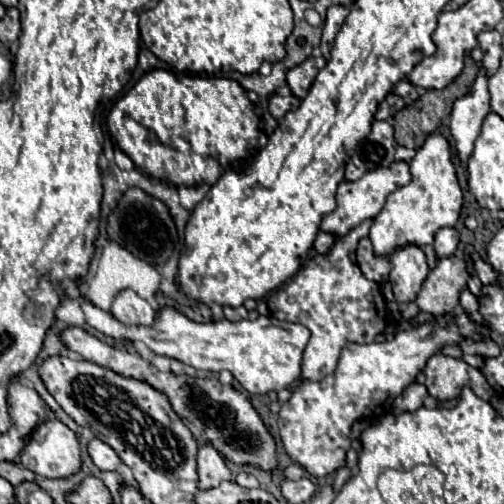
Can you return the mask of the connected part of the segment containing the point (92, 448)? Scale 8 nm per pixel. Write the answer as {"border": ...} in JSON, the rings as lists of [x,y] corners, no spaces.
{"border":[[[94,438],[94,440],[88,444],[88,452],[90,452],[90,456],[92,456],[92,462],[94,462],[100,470],[110,470],[110,472],[114,472],[114,470],[122,464],[122,460],[118,458],[118,454],[116,454],[108,444],[100,442],[98,438]]]}

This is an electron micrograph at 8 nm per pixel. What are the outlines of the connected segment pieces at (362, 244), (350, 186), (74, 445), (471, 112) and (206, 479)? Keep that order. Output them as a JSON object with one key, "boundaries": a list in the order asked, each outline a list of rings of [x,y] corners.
{"boundaries":[[[[362,238],[356,248],[356,262],[364,276],[368,280],[374,280],[376,284],[384,284],[390,274],[390,264],[386,258],[378,258],[372,250],[372,242],[368,238]]],[[[394,162],[394,164],[388,166],[388,168],[378,168],[378,170],[366,172],[366,174],[364,174],[360,180],[356,180],[356,182],[344,180],[344,182],[338,186],[338,192],[336,192],[336,204],[338,204],[338,208],[336,208],[334,212],[330,212],[330,214],[322,220],[320,230],[330,232],[330,234],[336,234],[336,236],[344,236],[346,232],[350,232],[352,228],[356,228],[356,226],[362,224],[364,220],[376,218],[378,212],[380,212],[382,206],[384,206],[386,196],[392,194],[396,188],[406,186],[408,182],[410,182],[410,168],[408,168],[406,162]]],[[[48,420],[40,424],[34,432],[26,448],[22,450],[22,466],[32,470],[42,478],[68,478],[82,468],[80,458],[80,442],[78,436],[60,420]]],[[[480,70],[468,96],[456,100],[450,114],[450,134],[454,138],[454,148],[458,152],[458,160],[462,166],[466,166],[474,150],[482,120],[486,118],[488,112],[490,112],[488,78],[486,78],[486,72]]],[[[202,444],[198,450],[198,488],[214,488],[222,480],[230,480],[230,468],[226,466],[226,460],[218,454],[218,450],[212,444]]]]}

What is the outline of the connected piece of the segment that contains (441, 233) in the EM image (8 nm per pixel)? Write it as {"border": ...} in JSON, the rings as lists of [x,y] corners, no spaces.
{"border":[[[442,228],[436,232],[436,238],[434,238],[436,258],[452,256],[456,246],[458,246],[458,232],[454,228]]]}

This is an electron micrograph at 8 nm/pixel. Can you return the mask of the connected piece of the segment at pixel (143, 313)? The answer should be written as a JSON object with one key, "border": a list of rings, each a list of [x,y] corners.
{"border":[[[122,290],[116,296],[112,304],[112,314],[118,322],[126,326],[150,326],[156,320],[154,308],[132,290]]]}

